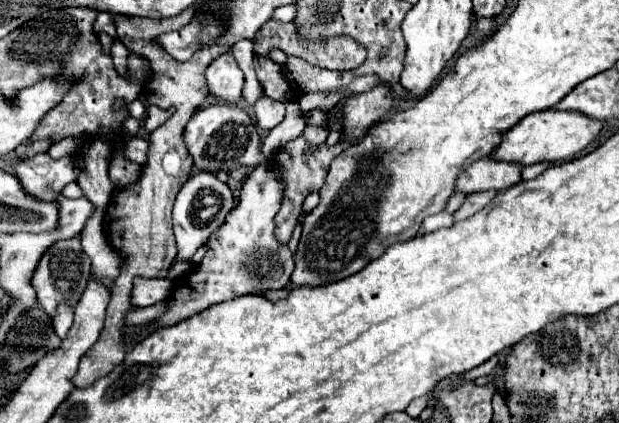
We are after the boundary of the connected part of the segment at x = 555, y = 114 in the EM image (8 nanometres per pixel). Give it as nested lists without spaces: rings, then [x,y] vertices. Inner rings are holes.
[[[537,111],[529,113],[525,119],[521,119],[515,127],[505,131],[501,135],[501,143],[491,153],[491,159],[505,161],[505,163],[517,163],[521,167],[533,165],[533,163],[557,163],[557,161],[571,161],[577,153],[581,153],[593,137],[601,131],[603,123],[585,119],[583,113],[577,111]]]

